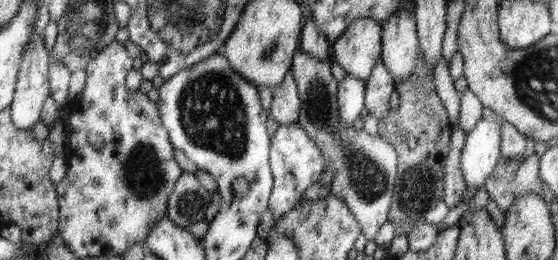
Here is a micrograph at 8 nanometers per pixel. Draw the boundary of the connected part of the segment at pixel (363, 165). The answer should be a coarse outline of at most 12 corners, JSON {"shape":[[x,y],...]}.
{"shape":[[295,52],[297,123],[335,170],[342,198],[374,240],[387,222],[395,148],[339,117],[331,62]]}

